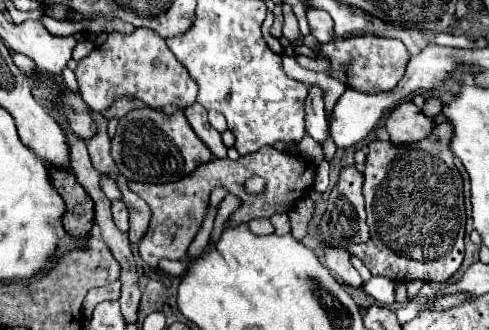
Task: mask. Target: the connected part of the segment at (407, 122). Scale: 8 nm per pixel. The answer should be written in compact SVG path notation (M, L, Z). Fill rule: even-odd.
M407 99L387 115L385 129L391 137L391 143L395 145L415 143L415 141L421 141L433 129L433 121L425 117L421 109L417 109Z

